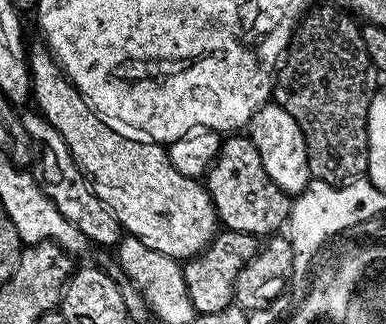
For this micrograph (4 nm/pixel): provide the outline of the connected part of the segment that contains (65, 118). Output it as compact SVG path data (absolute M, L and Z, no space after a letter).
M32 48L29 60L31 97L39 104L38 112L65 139L91 190L109 207L124 230L141 239L145 247L161 251L161 255L176 259L197 256L217 232L215 208L206 188L196 178L181 175L162 144L126 137L131 135L108 124L84 97L73 95L75 84L63 74L50 49Z

